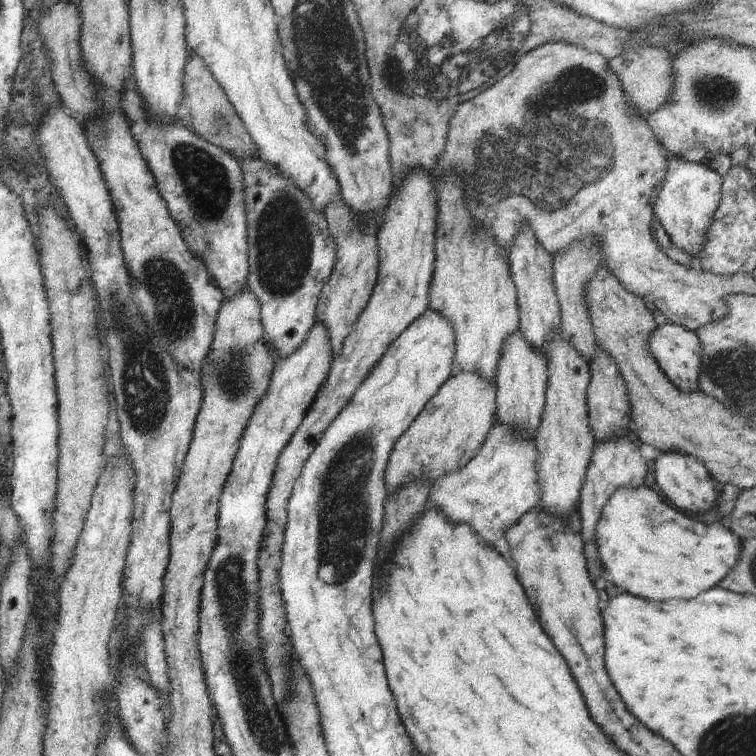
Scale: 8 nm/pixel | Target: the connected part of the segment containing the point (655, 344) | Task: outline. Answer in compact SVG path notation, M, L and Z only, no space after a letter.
M677 324L657 326L649 336L649 350L655 362L659 364L659 368L665 372L667 380L675 384L683 394L691 394L699 390L697 380L699 380L699 364L701 364L701 344L695 332Z

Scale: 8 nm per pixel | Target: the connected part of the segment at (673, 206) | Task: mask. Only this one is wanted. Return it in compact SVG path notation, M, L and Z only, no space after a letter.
M667 158L665 176L659 188L659 194L653 204L653 216L665 228L673 246L685 250L695 260L695 254L703 246L703 234L707 232L713 212L721 198L721 176L711 170L705 162L685 162L683 158Z

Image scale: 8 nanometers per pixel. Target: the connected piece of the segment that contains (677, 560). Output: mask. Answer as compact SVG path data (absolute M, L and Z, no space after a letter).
M645 486L635 490L629 488L615 490L615 494L603 506L595 532L595 540L599 542L597 556L603 568L611 574L611 582L621 590L647 598L651 602L689 600L695 598L699 592L713 588L739 562L741 540L733 536L735 534L729 528L725 528L723 522L703 524L691 516L685 516L673 506L661 502L661 498L655 492L647 490Z

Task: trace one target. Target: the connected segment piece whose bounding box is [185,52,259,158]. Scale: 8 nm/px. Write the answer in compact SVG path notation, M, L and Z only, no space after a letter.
M195 52L189 54L189 64L187 64L187 76L185 76L185 88L187 88L187 102L185 102L185 112L191 118L191 124L195 128L195 132L209 140L215 146L221 146L227 152L233 152L237 158L243 156L255 156L259 154L259 148L255 144L255 140L251 138L251 134L247 132L241 116L237 114L235 106L231 104L229 96L225 94L225 88L221 86L221 82L217 82L215 74L211 72L211 68L207 66L207 62L197 56Z

